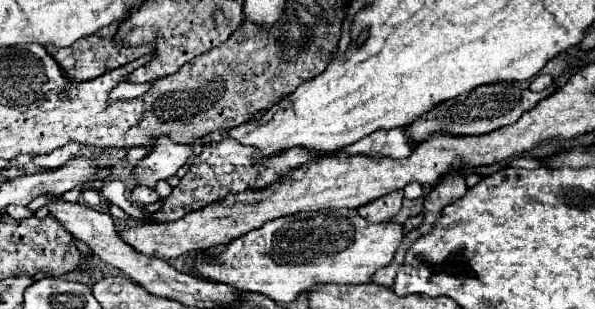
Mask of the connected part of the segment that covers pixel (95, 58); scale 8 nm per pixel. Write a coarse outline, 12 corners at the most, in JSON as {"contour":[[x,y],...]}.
{"contour":[[122,20],[70,48],[46,46],[70,82],[124,66],[154,44],[120,46]]}

